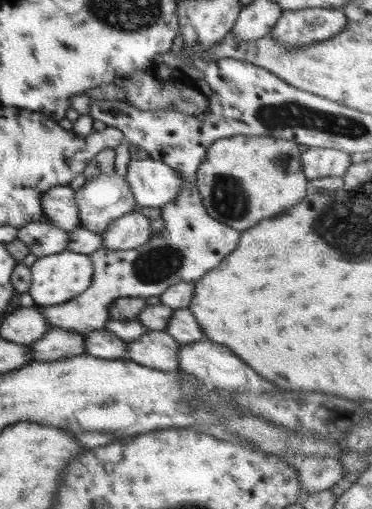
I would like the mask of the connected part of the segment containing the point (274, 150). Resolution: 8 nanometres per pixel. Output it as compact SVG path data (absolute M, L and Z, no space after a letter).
M235 135L220 138L207 149L207 154L196 170L196 187L207 214L235 230L244 231L259 221L279 215L308 196L307 176L302 169L299 144L284 138Z

